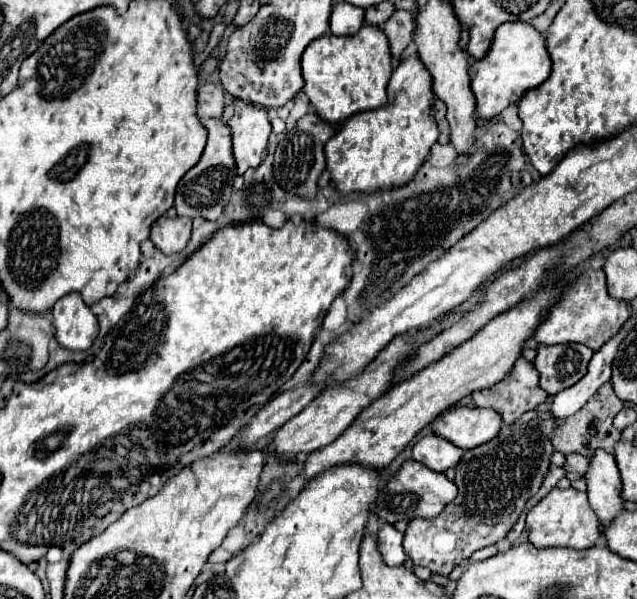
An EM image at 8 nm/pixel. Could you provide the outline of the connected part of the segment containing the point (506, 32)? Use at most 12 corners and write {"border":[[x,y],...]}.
{"border":[[528,23],[496,29],[470,65],[476,115],[492,119],[550,75]]}

